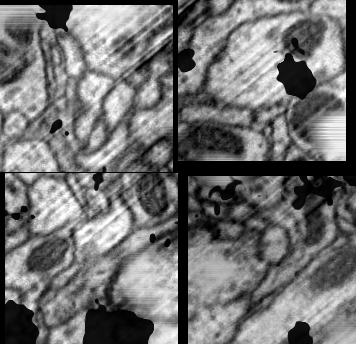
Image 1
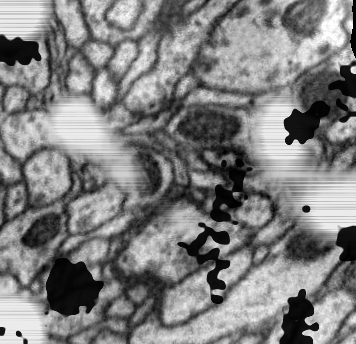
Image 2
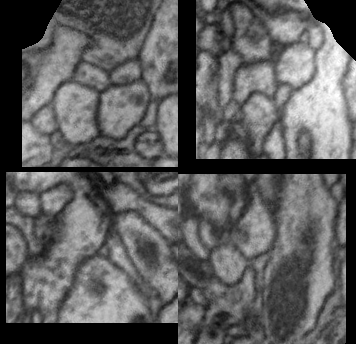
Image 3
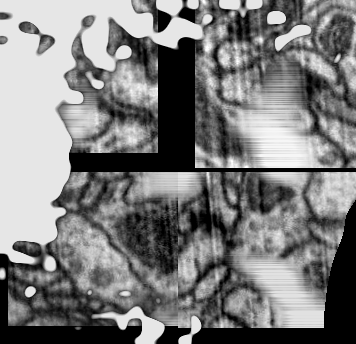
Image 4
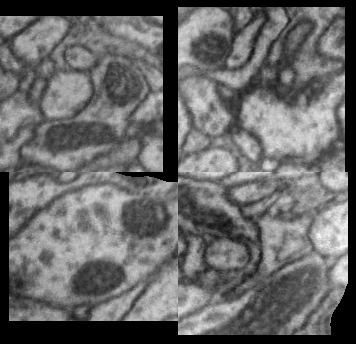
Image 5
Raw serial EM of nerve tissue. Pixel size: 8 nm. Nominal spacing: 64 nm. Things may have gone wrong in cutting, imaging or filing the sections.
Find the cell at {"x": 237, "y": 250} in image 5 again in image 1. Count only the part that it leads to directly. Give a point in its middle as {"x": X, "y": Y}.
{"x": 274, "y": 242}

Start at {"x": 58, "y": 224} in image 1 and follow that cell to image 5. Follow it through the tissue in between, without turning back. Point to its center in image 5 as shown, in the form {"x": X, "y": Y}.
{"x": 31, "y": 47}

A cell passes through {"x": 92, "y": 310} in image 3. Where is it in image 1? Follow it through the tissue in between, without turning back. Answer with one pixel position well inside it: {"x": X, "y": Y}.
{"x": 266, "y": 64}

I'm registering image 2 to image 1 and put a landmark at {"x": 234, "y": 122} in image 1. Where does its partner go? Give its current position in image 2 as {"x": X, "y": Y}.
{"x": 240, "y": 100}

